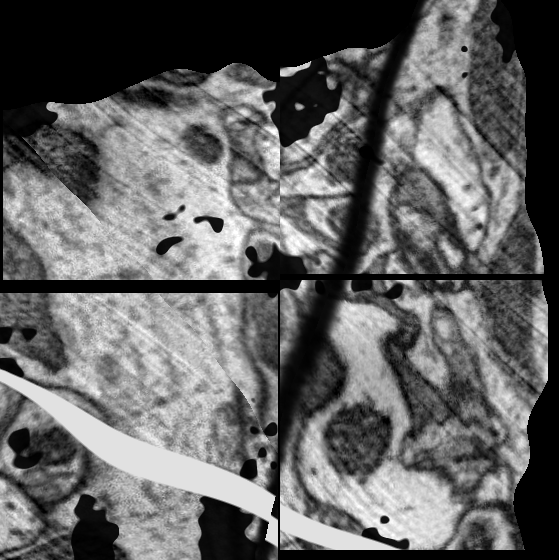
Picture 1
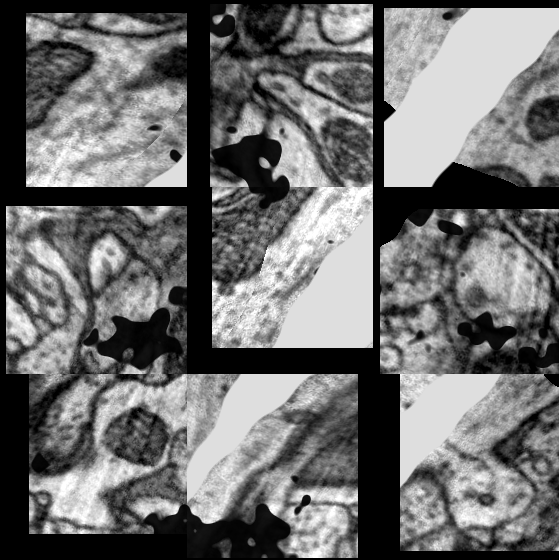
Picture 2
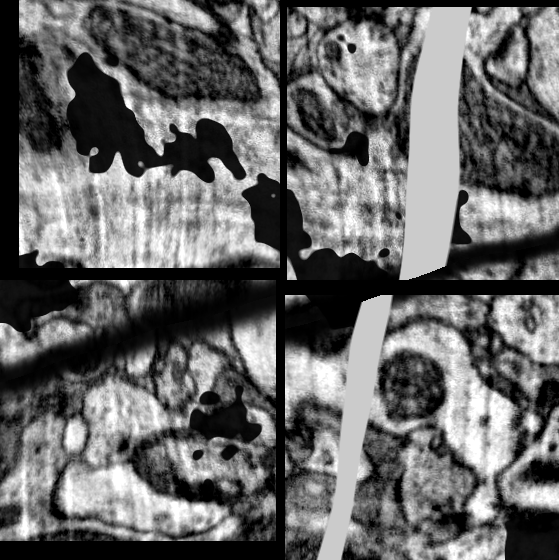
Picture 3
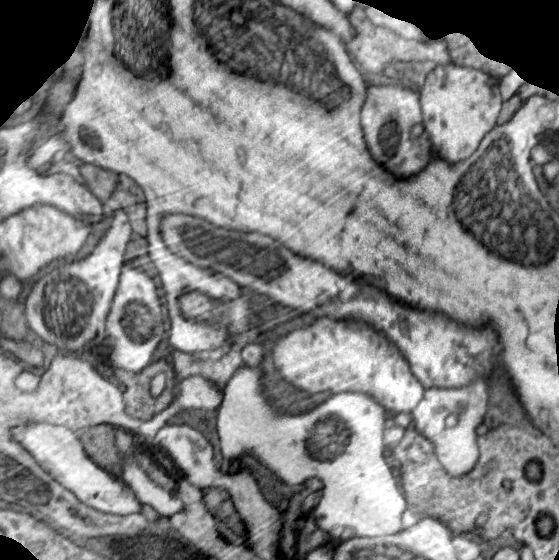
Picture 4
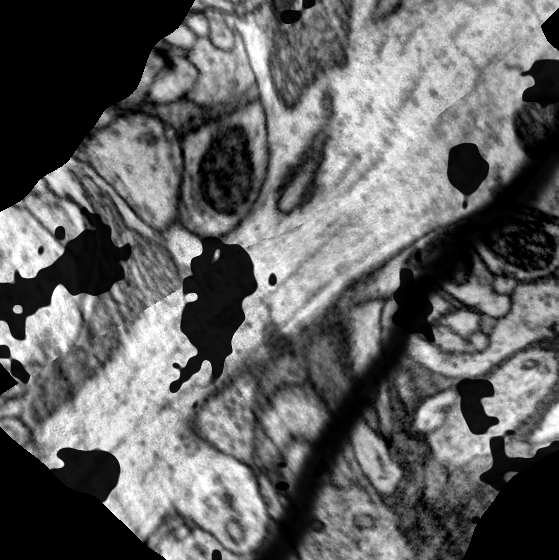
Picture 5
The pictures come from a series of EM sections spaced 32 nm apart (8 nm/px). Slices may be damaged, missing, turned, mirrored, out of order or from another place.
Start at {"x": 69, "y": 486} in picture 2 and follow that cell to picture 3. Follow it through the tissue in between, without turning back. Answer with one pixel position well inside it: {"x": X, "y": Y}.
{"x": 422, "y": 380}

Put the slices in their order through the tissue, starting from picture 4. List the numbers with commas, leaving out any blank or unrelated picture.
4, 1, 3, 2, 5

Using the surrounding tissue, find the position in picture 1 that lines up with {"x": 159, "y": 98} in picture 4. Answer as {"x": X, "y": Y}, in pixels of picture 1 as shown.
{"x": 121, "y": 208}

